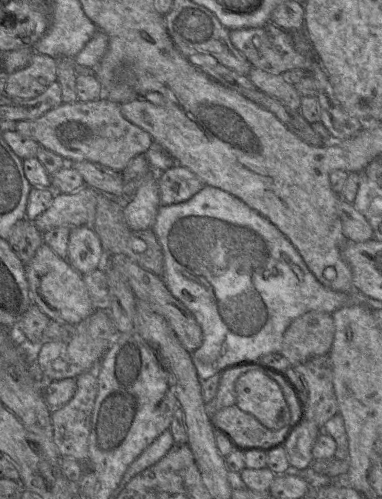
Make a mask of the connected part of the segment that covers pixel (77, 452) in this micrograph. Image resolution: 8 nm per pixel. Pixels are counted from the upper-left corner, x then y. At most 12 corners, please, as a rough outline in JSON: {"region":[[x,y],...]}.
{"region":[[96,371],[76,378],[72,399],[51,412],[60,456],[84,468],[97,395]]}

